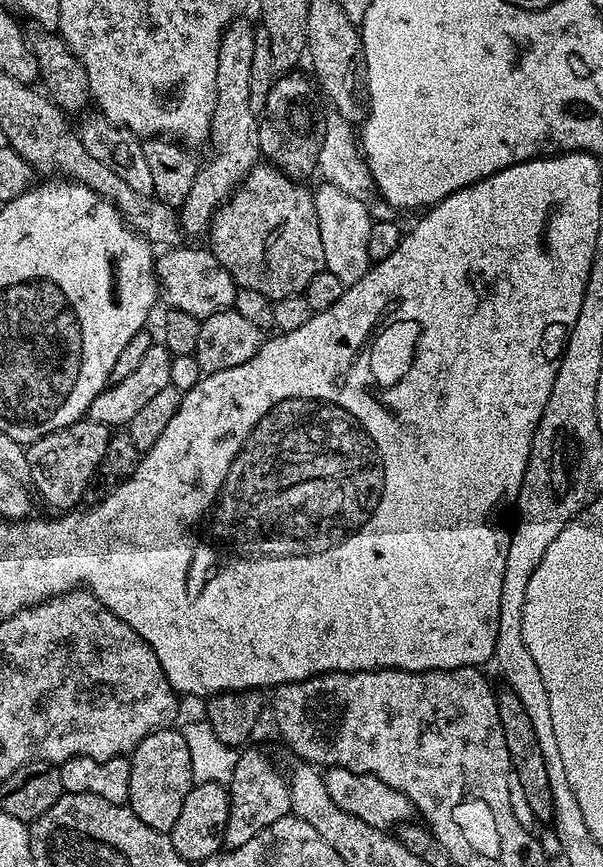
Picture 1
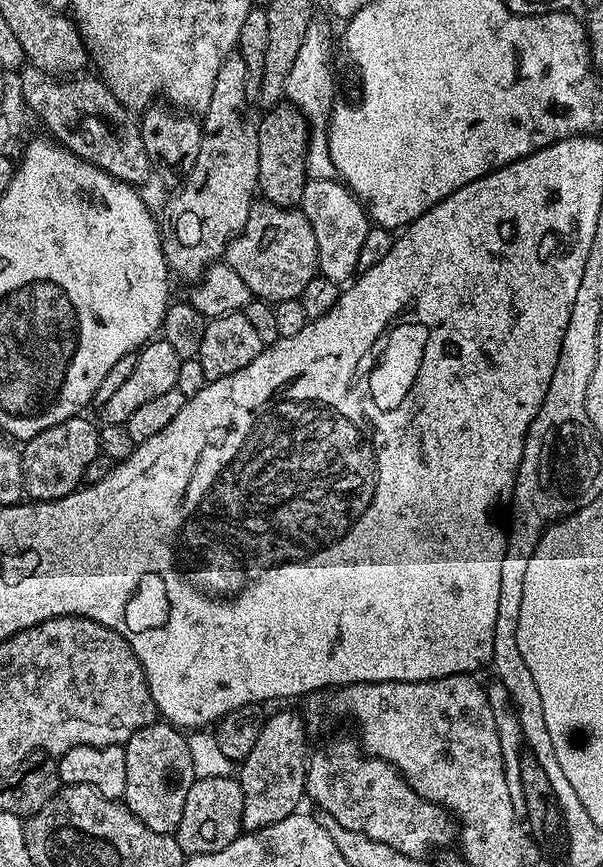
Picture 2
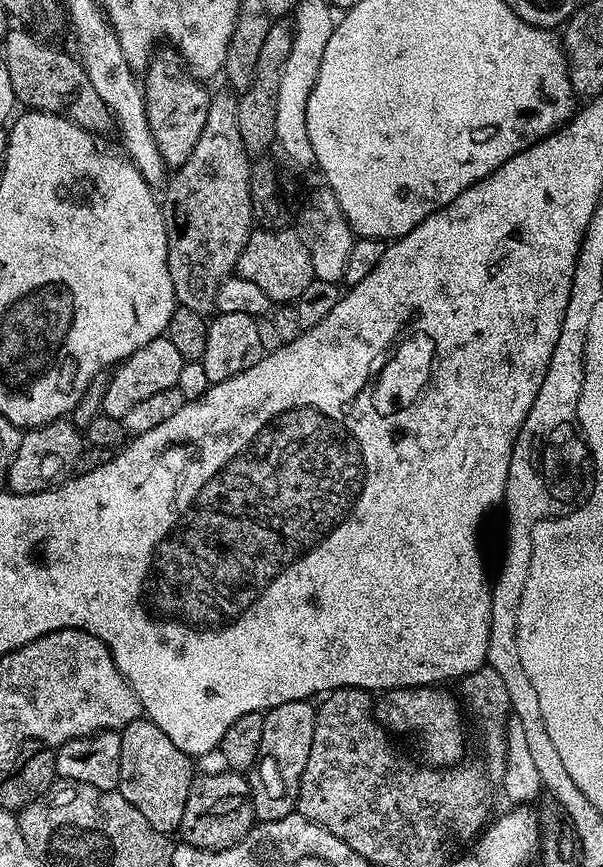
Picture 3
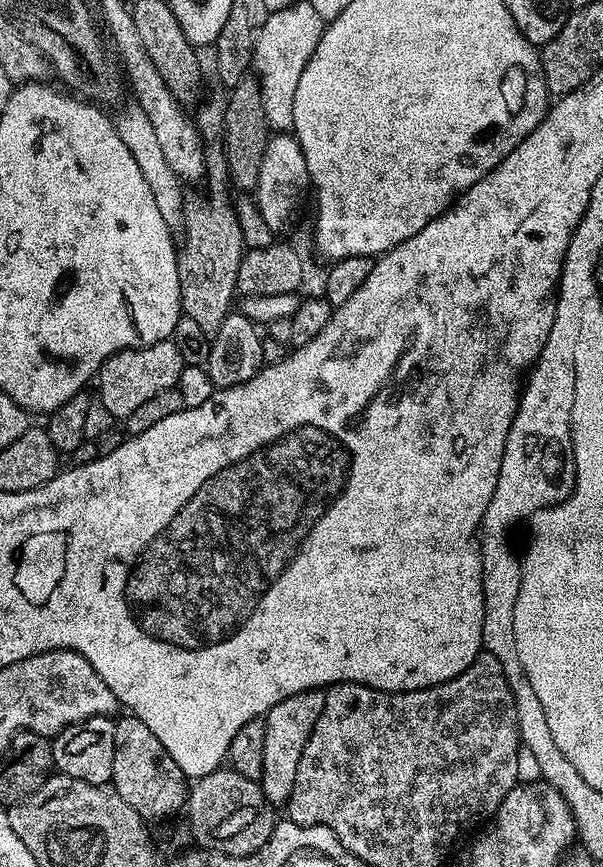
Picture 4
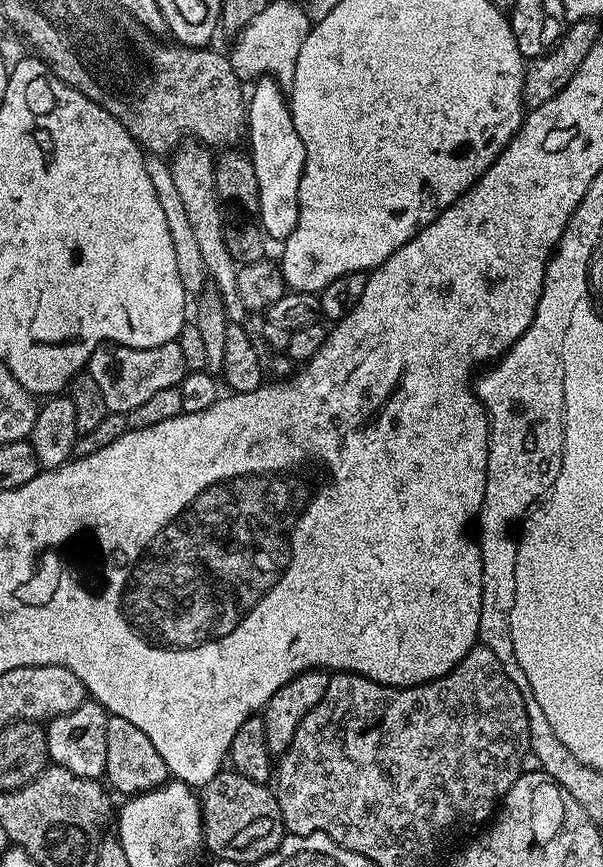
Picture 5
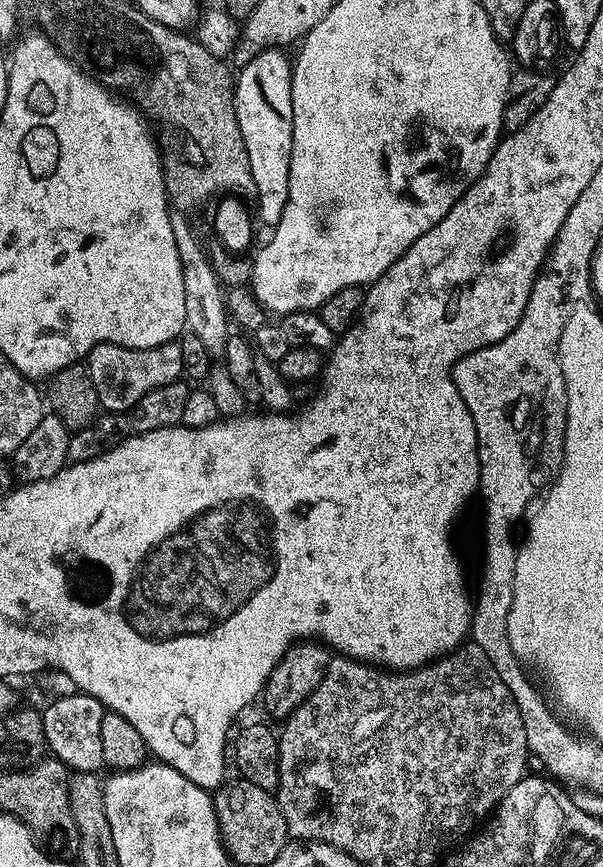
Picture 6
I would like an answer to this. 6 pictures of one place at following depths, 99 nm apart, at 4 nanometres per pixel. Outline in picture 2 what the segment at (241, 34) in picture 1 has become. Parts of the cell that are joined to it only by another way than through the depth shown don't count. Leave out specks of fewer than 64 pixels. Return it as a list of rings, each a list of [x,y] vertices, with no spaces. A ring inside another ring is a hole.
[[[232,51],[222,62],[218,70],[218,78],[214,78],[214,94],[210,94],[210,106],[202,113],[202,146],[198,150],[198,162],[194,162],[194,170],[175,189],[172,201],[168,204],[168,221],[162,224],[162,247],[164,260],[169,269],[180,276],[196,278],[210,264],[217,263],[227,253],[228,243],[244,229],[248,215],[257,195],[260,175],[258,174],[258,138],[257,125],[248,124],[244,111],[250,104],[246,94],[246,62],[239,51]]]

